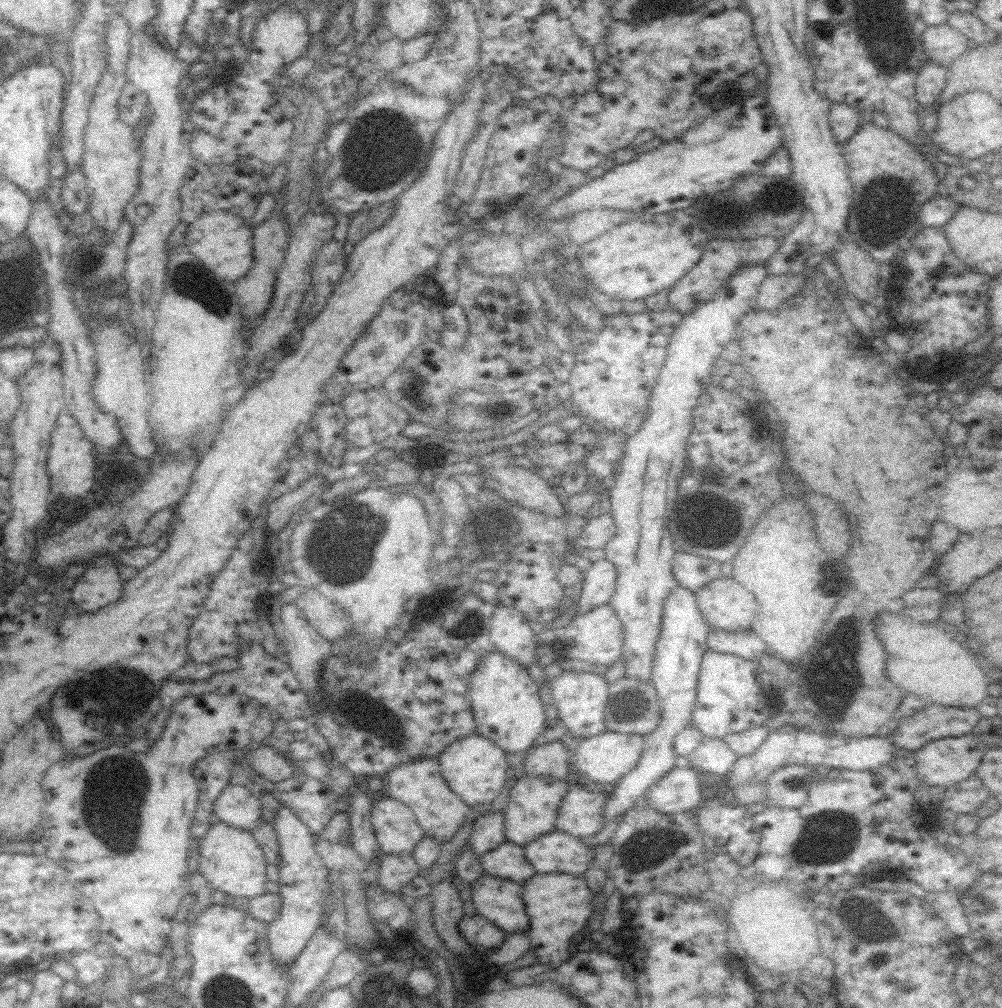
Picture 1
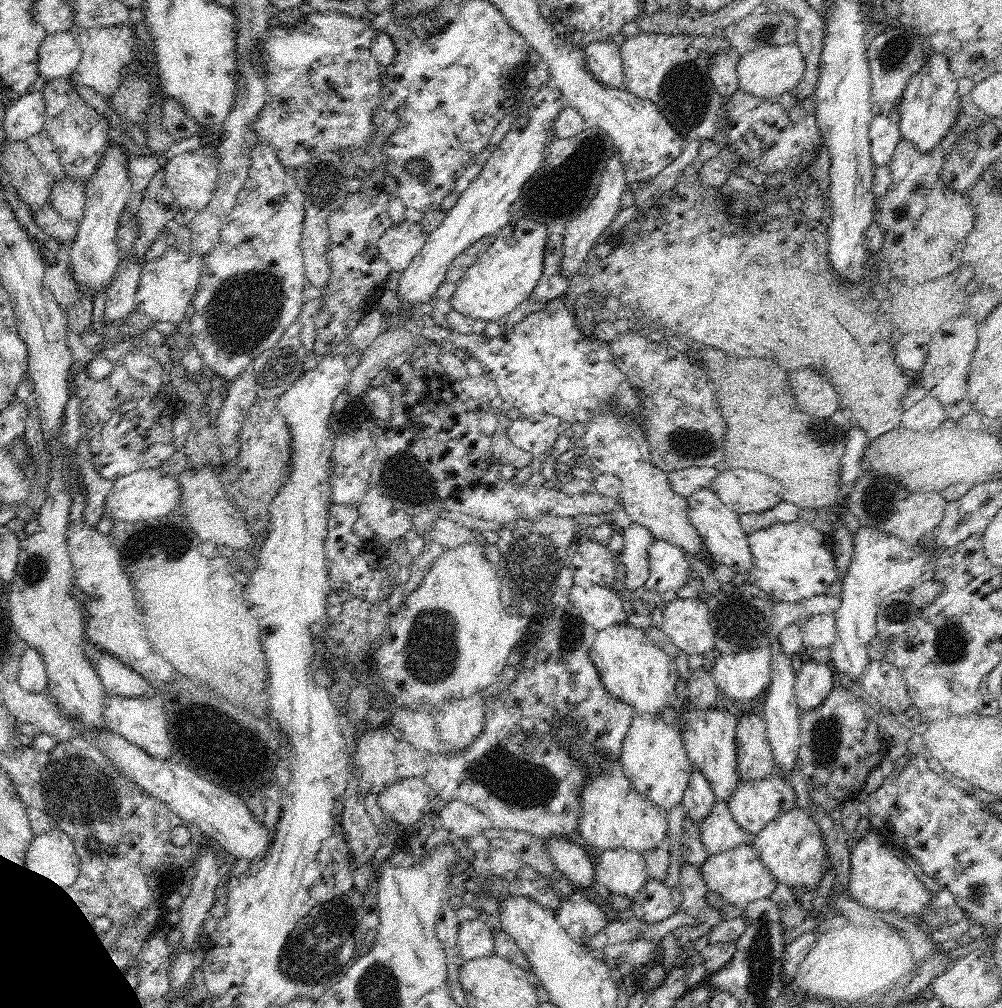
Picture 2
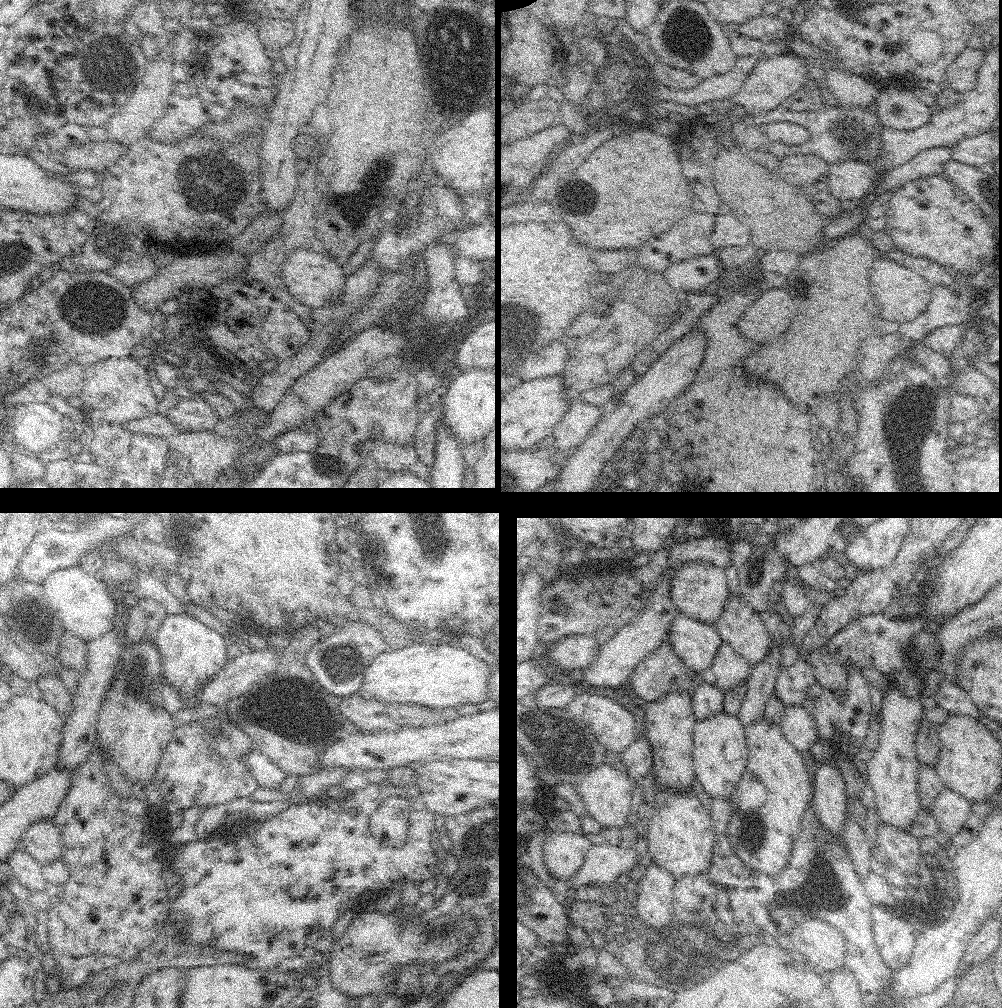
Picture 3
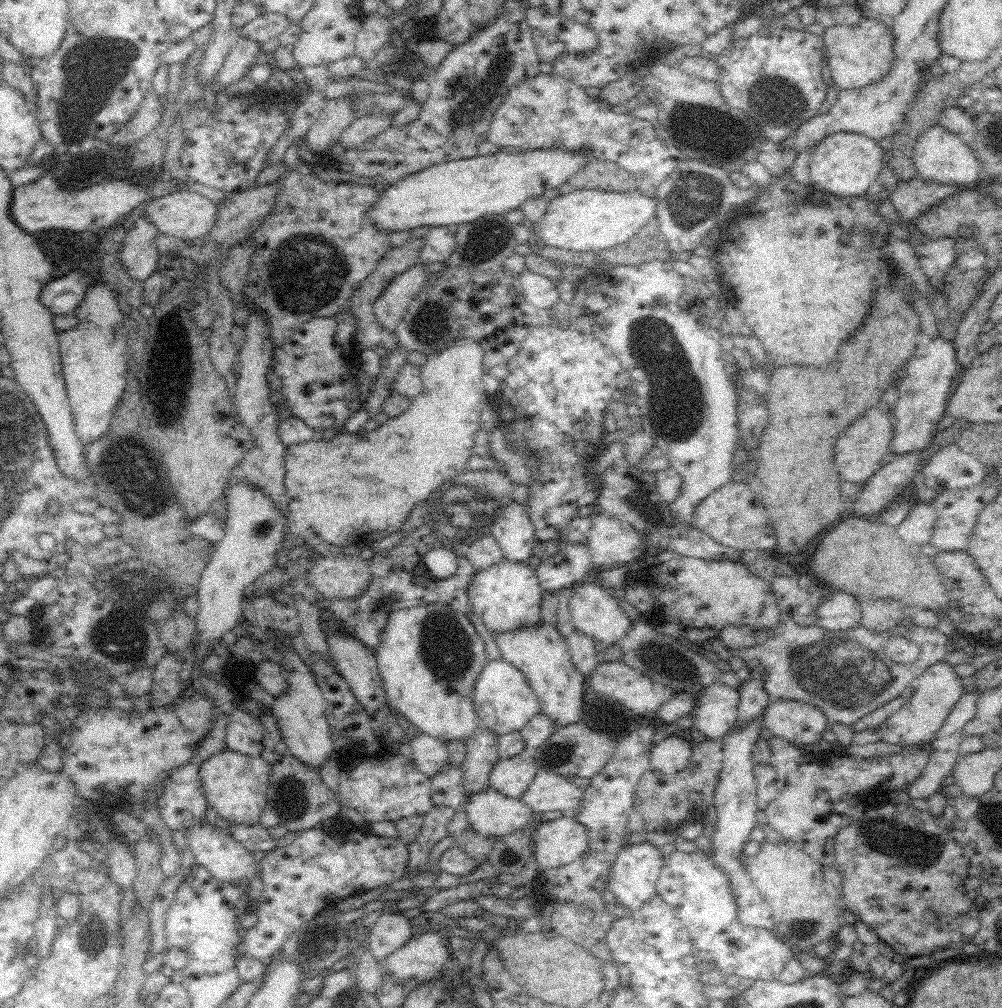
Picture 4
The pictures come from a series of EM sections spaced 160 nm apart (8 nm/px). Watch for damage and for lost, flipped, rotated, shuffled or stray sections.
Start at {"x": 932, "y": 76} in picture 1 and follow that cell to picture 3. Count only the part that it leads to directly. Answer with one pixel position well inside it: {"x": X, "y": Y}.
{"x": 79, "y": 736}

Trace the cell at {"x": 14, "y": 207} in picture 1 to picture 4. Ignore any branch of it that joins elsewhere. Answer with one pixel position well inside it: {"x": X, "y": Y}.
{"x": 9, "y": 133}

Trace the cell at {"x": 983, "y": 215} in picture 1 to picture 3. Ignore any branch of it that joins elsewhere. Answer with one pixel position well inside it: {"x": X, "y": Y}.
{"x": 82, "y": 601}

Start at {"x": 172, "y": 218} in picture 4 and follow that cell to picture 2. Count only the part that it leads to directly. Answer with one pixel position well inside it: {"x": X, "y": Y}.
{"x": 142, "y": 495}

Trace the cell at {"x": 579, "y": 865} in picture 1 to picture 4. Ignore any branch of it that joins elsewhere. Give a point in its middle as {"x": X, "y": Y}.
{"x": 547, "y": 792}

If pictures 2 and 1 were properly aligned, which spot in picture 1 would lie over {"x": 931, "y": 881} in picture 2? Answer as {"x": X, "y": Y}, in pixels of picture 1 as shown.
{"x": 641, "y": 1005}

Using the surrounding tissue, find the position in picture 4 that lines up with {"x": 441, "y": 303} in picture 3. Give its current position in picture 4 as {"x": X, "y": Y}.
{"x": 67, "y": 234}

